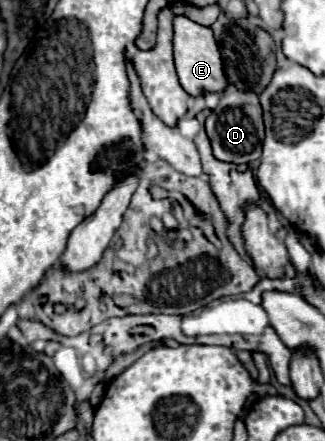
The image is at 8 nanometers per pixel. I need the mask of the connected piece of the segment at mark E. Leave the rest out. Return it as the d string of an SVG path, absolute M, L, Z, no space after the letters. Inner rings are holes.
M177 16L173 20L173 28L175 28L175 36L173 36L175 66L177 66L179 82L185 88L185 92L191 96L199 96L205 92L225 90L229 86L227 74L223 70L223 60L221 60L221 54L219 54L219 48L217 48L217 42L213 38L211 28L195 24L185 16Z

